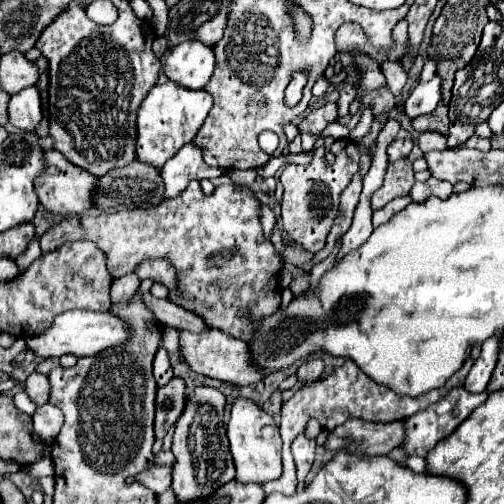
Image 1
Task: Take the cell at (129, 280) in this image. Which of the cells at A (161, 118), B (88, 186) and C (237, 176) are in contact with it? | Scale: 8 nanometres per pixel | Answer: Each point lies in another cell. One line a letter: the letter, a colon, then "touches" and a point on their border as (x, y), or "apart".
A: apart
B: apart
C: apart

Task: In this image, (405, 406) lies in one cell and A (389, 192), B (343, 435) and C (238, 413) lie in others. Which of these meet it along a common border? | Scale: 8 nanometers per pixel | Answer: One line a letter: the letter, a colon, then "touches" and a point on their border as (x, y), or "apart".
A: apart
B: touches (368, 420)
C: touches (281, 457)

